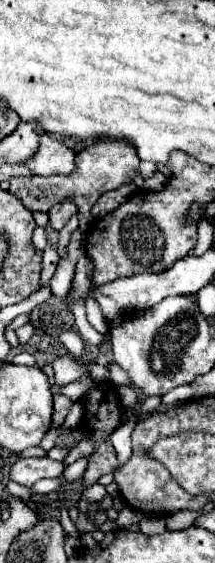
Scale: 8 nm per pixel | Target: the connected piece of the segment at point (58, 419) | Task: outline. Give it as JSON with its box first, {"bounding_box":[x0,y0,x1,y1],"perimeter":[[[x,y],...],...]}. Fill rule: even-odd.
{"bounding_box":[51,395,75,427],"perimeter":[[[55,395],[53,403],[55,403],[55,417],[53,417],[53,425],[51,427],[59,427],[65,421],[65,417],[67,417],[67,413],[73,407],[75,401],[65,397],[65,395]]]}

